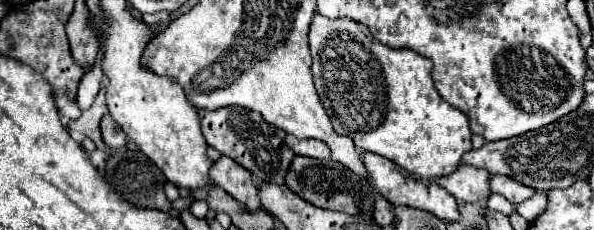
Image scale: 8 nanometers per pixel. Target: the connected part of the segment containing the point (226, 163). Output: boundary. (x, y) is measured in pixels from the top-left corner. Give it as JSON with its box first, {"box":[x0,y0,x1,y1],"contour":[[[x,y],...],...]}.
{"box":[210,155,260,209],"contour":[[[220,155],[216,165],[210,169],[210,177],[232,197],[248,205],[248,209],[260,207],[260,189],[254,175],[248,169],[240,167],[232,157]]]}

